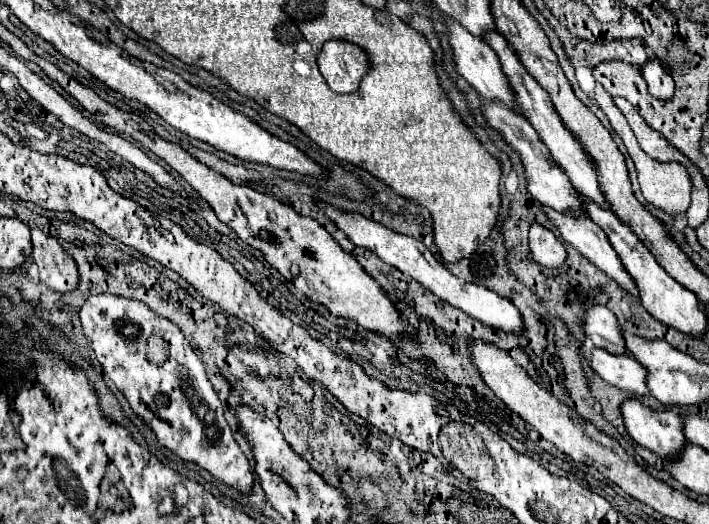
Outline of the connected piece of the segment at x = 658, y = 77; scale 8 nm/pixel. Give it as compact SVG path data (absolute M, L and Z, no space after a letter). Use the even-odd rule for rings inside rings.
M652 58L642 66L642 74L648 82L648 90L652 96L660 98L660 100L668 100L674 94L674 78L670 74L670 70L662 64L660 58Z

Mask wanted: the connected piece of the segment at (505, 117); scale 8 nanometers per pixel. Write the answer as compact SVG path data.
M482 100L482 108L484 108L484 116L488 120L488 124L492 128L496 128L506 142L510 142L514 146L514 150L518 150L518 154L522 156L524 168L526 168L526 178L528 178L528 192L544 206L572 216L572 218L590 218L584 202L580 200L578 190L572 186L572 182L568 180L568 176L560 170L560 166L552 160L550 150L546 148L546 144L540 140L540 136L536 134L536 130L532 128L532 124L526 118L520 118L518 114L512 114L510 110L504 110L504 106L500 106L500 102L484 102Z

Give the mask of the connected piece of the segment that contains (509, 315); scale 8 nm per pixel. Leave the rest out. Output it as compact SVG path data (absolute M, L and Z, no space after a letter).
M318 202L318 206L324 210L324 214L328 218L334 220L336 226L340 226L340 230L356 244L356 246L364 246L368 250L372 250L374 254L378 254L386 264L398 268L400 272L412 276L414 280L418 280L424 288L428 288L430 292L434 292L438 298L442 298L444 302L448 302L450 306L454 308L460 308L462 312L466 312L468 316L480 320L482 324L486 326L492 326L496 330L502 330L506 334L522 334L524 332L524 320L522 320L522 314L520 310L508 302L508 298L484 288L484 286L478 286L478 284L472 284L472 282L466 282L458 276L454 276L446 266L442 266L442 262L438 262L438 258L428 250L428 246L424 246L420 240L416 238L410 238L410 236L402 236L402 234L396 234L388 228L384 228L382 224L376 224L360 214L342 214L338 210L332 210L328 206L324 206L322 202Z

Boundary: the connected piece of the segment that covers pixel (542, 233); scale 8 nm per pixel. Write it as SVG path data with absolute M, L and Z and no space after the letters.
M532 224L530 228L530 250L534 260L546 268L558 268L566 260L564 244L542 224Z

